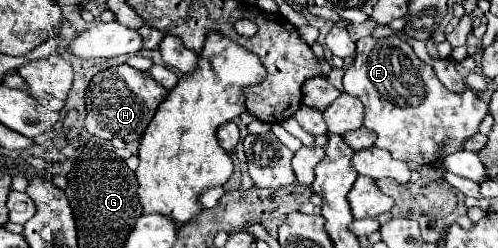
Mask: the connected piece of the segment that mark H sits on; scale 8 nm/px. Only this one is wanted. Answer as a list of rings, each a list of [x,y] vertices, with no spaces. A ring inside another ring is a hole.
[[[117,65],[109,67],[101,73],[97,73],[85,93],[87,101],[87,117],[85,117],[85,129],[99,137],[99,139],[123,139],[125,143],[129,141],[139,141],[151,123],[151,119],[157,113],[157,107],[161,105],[161,99],[167,97],[167,89],[157,85],[149,73],[137,71],[129,65]]]

